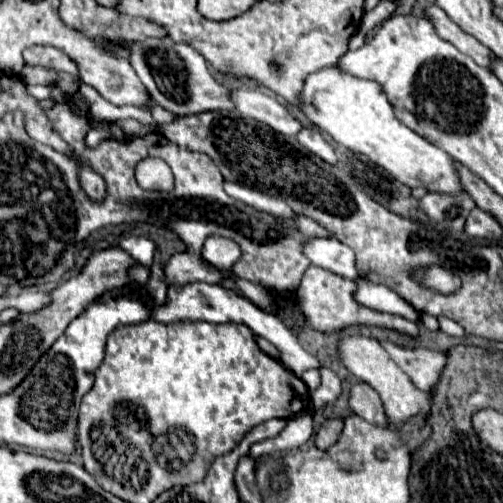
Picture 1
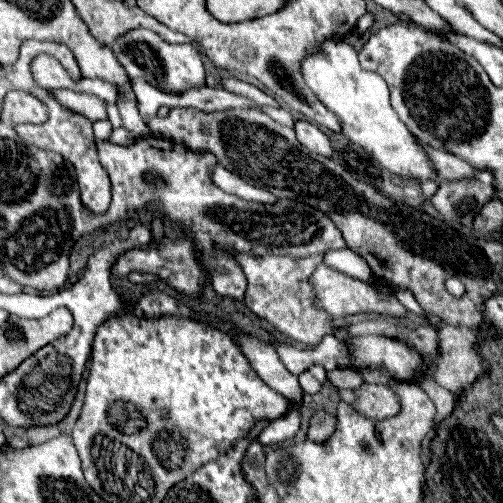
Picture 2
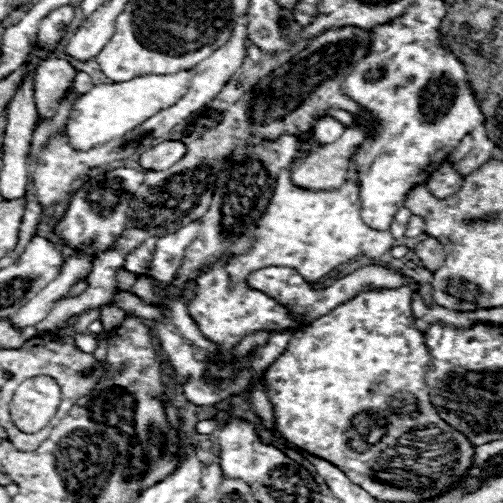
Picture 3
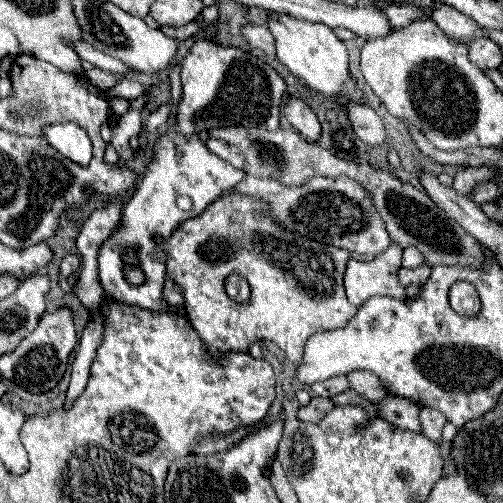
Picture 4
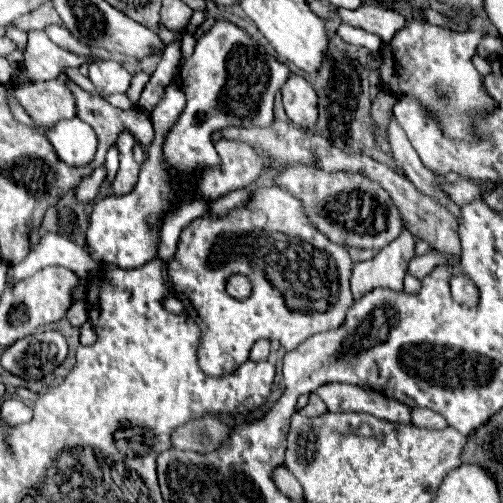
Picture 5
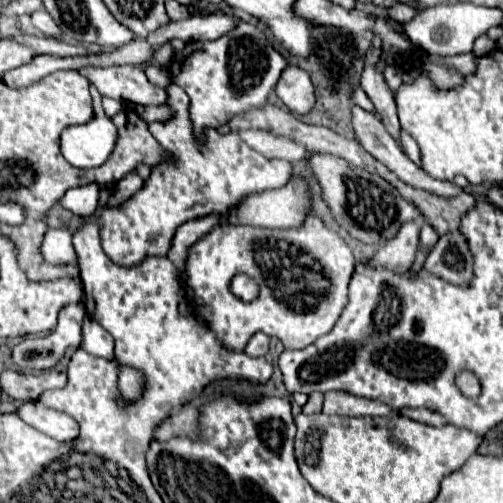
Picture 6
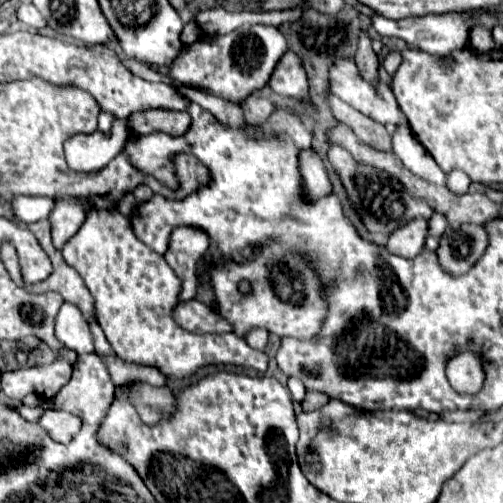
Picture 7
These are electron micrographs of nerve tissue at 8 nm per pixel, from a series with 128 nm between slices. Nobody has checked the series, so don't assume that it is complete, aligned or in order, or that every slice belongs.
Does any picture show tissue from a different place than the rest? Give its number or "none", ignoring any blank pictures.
none

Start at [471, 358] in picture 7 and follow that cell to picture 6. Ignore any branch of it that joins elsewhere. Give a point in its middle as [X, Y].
[468, 383]

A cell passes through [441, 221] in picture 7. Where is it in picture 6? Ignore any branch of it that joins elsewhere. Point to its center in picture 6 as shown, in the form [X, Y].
[429, 237]

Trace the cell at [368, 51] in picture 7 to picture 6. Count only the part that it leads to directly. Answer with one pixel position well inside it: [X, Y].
[373, 82]

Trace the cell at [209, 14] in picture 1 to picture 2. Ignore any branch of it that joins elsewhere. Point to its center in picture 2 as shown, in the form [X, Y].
[239, 4]

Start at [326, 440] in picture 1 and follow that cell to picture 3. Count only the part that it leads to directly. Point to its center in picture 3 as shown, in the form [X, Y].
[432, 254]

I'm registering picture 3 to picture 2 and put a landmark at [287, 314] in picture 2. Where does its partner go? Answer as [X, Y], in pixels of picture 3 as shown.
[323, 242]

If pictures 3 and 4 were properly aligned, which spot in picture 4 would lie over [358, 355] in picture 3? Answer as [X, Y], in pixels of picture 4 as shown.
[195, 389]

